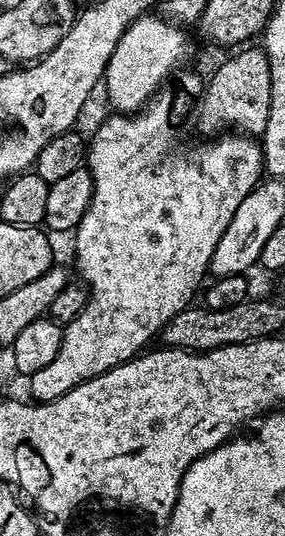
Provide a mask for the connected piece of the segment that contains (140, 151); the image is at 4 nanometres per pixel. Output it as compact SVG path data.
M164 84L156 90L154 98L142 110L137 110L133 114L112 113L89 138L85 165L93 176L93 200L89 200L89 208L85 212L85 216L81 216L81 224L73 232L75 266L79 269L78 277L82 279L87 288L87 303L73 321L66 323L61 340L61 352L57 352L53 364L48 364L45 368L41 368L41 372L30 375L32 394L30 397L35 402L51 402L57 396L72 390L77 384L98 374L104 374L106 370L120 366L121 363L128 362L130 358L144 353L145 347L148 345L146 342L154 334L156 337L165 328L165 324L169 324L169 320L173 320L173 316L188 309L196 301L196 299L194 300L195 293L198 295L204 285L203 273L206 275L211 269L213 248L217 248L217 240L221 240L225 228L229 228L229 220L233 220L233 212L237 212L241 200L245 200L245 196L249 196L249 192L253 192L253 188L259 185L264 177L263 147L254 137L242 132L231 132L226 136L216 137L214 140L203 140L200 146L191 146L188 150L181 151L180 154L167 154L175 146L175 126L171 123L171 105L174 102L174 88L171 87L171 84Z

